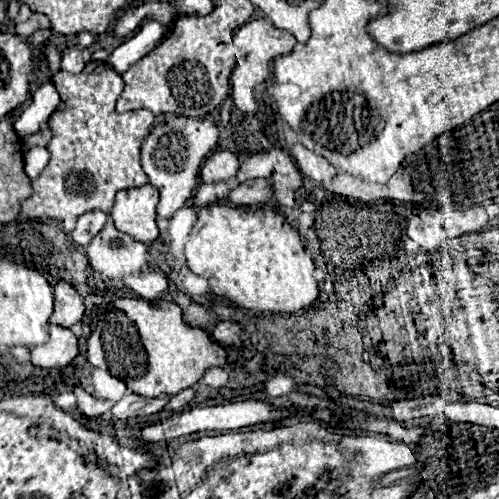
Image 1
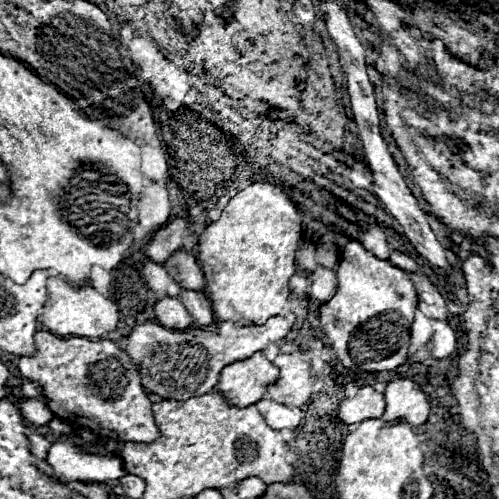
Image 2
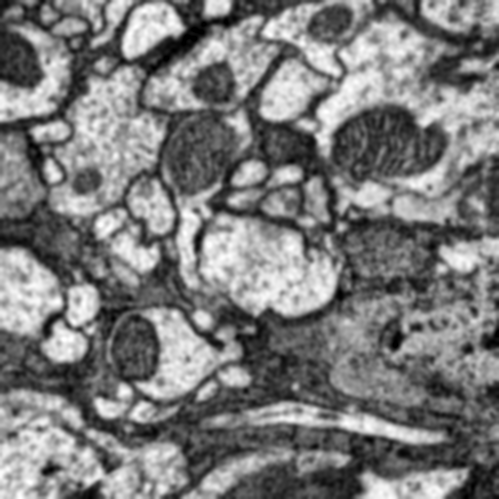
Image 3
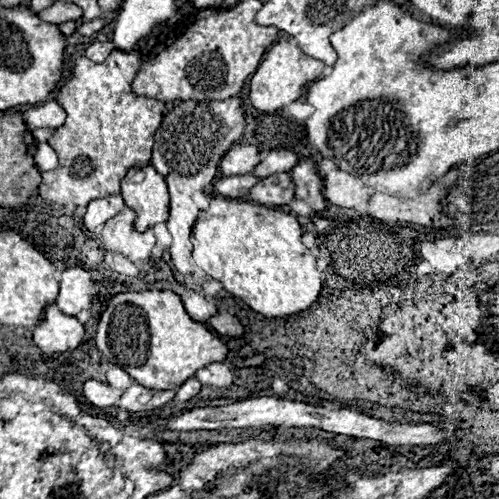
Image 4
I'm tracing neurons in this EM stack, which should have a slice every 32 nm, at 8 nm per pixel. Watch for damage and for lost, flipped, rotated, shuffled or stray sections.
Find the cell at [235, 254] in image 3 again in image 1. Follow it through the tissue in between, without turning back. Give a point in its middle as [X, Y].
[256, 260]

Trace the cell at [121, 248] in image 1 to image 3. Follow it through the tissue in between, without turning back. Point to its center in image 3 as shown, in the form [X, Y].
[128, 247]

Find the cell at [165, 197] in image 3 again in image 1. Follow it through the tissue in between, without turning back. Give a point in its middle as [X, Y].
[135, 211]

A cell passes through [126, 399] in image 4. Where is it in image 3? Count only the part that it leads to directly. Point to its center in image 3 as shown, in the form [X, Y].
[144, 413]

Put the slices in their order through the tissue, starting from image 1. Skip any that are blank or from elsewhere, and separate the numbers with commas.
1, 2, 4, 3

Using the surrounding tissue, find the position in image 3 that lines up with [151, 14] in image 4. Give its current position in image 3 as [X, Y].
[157, 28]

